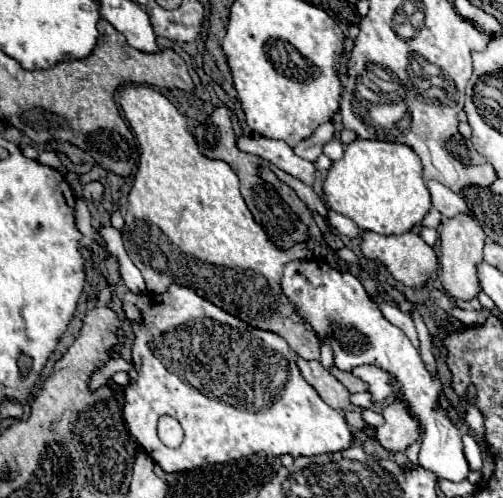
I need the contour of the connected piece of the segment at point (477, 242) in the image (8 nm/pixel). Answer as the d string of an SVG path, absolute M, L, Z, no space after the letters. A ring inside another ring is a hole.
M459 214L455 218L445 218L441 222L439 240L441 240L439 264L441 264L441 282L445 294L451 300L473 300L481 290L477 278L477 266L483 262L483 244L485 244L483 228L471 216Z

